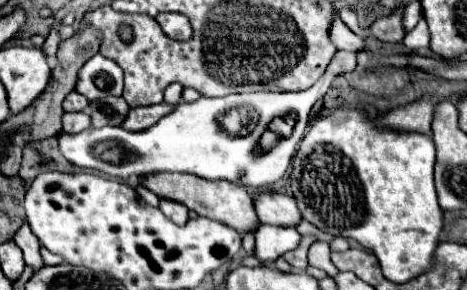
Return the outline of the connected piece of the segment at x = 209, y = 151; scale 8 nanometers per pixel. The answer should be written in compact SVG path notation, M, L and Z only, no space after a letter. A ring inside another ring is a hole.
M337 50L331 64L327 66L323 78L303 92L253 92L253 94L231 94L225 98L207 98L201 96L197 102L181 102L177 104L175 112L163 116L161 122L151 126L147 132L127 132L123 128L105 126L105 128L87 128L79 134L59 134L59 150L61 154L79 168L99 170L109 176L119 178L137 178L151 172L187 172L195 174L207 180L227 180L245 188L261 188L275 184L281 180L291 164L291 158L295 156L297 144L301 142L309 110L317 100L325 96L325 92L331 88L331 82L337 74L345 74L355 70L357 54L347 50ZM249 104L259 112L259 124L249 136L229 136L229 132L219 124L219 116L227 114L231 108ZM291 114L297 122L293 128L293 134L289 138L281 138L271 150L263 152L261 156L255 154L255 148L261 140L261 134L265 132L267 124L277 116ZM99 142L115 142L119 148L119 162L105 162L99 156L95 156L95 146Z

